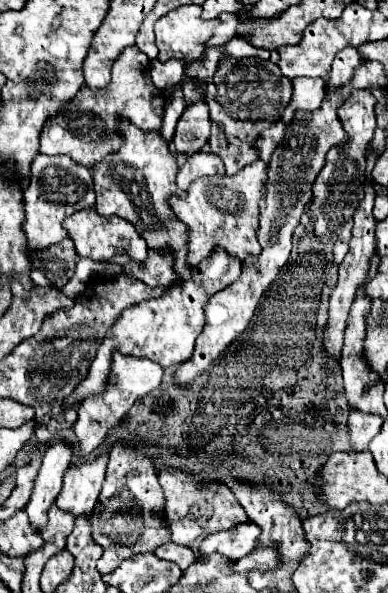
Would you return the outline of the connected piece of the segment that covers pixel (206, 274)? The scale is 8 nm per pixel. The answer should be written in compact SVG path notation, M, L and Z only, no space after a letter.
M215 247L209 259L203 259L197 267L193 267L193 277L181 281L175 287L169 287L169 291L159 299L149 299L145 303L137 303L125 309L123 315L117 317L117 323L113 323L113 327L105 335L103 343L99 345L97 355L91 363L89 375L77 385L73 395L65 399L65 405L67 407L75 405L87 395L95 395L105 389L107 375L111 369L111 355L115 351L151 359L159 363L161 367L171 367L171 365L189 361L193 357L195 339L201 333L203 323L205 323L203 305L211 299L211 295L225 289L229 283L237 281L239 275L241 275L241 261L237 257L231 257L223 247Z

